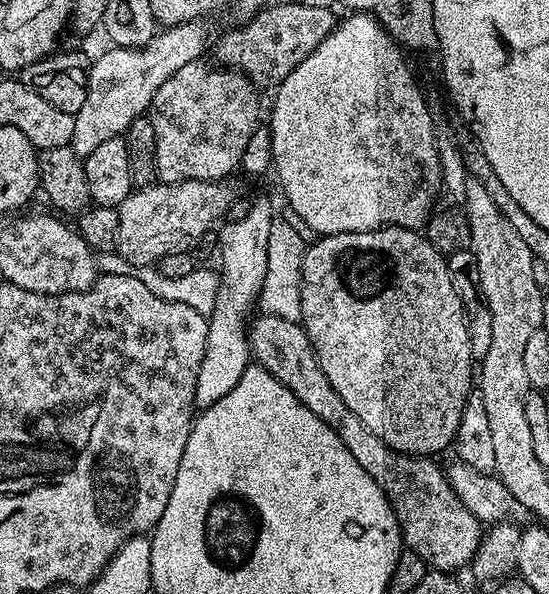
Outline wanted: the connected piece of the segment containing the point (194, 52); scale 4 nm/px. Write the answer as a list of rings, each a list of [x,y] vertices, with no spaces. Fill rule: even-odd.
[[[195,19],[185,24],[166,27],[156,33],[154,40],[149,44],[139,47],[137,50],[123,47],[107,48],[99,58],[92,61],[89,78],[89,92],[86,93],[85,103],[78,110],[74,120],[74,130],[71,140],[71,149],[82,160],[93,152],[103,141],[120,137],[133,122],[142,117],[149,109],[156,90],[171,78],[174,72],[183,68],[186,64],[198,61],[209,42],[209,32],[205,22]]]

